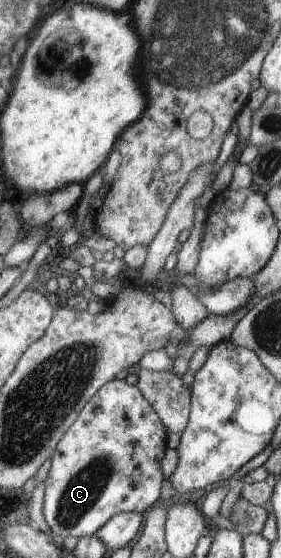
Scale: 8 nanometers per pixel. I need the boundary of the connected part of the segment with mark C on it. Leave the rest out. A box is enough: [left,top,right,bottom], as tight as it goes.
[43,379,168,541]

